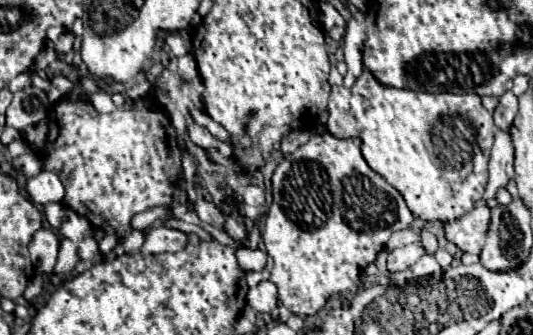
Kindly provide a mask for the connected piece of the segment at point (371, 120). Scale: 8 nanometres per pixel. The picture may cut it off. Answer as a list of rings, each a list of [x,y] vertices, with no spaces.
[[[368,70],[356,78],[344,96],[344,86],[332,86],[328,100],[328,132],[334,138],[358,138],[360,150],[368,166],[392,184],[406,200],[412,214],[428,222],[456,220],[482,200],[488,182],[488,158],[484,156],[478,134],[494,134],[494,120],[484,110],[478,94],[452,94],[452,92],[424,92],[424,90],[398,90],[382,86]]]

